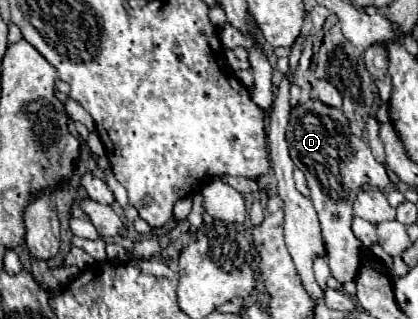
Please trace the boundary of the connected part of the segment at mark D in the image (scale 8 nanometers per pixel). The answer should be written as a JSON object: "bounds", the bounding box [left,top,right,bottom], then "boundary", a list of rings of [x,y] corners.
{"bounds":[287,100,389,282],"boundary":[[[307,100],[303,106],[291,110],[287,140],[291,160],[307,176],[311,188],[311,200],[321,222],[331,274],[337,282],[349,282],[355,278],[359,264],[367,254],[367,248],[351,232],[353,200],[363,190],[363,186],[389,186],[385,166],[373,158],[369,146],[361,138],[351,134],[349,120],[343,116],[343,112],[337,108],[329,108],[319,100]]]}

